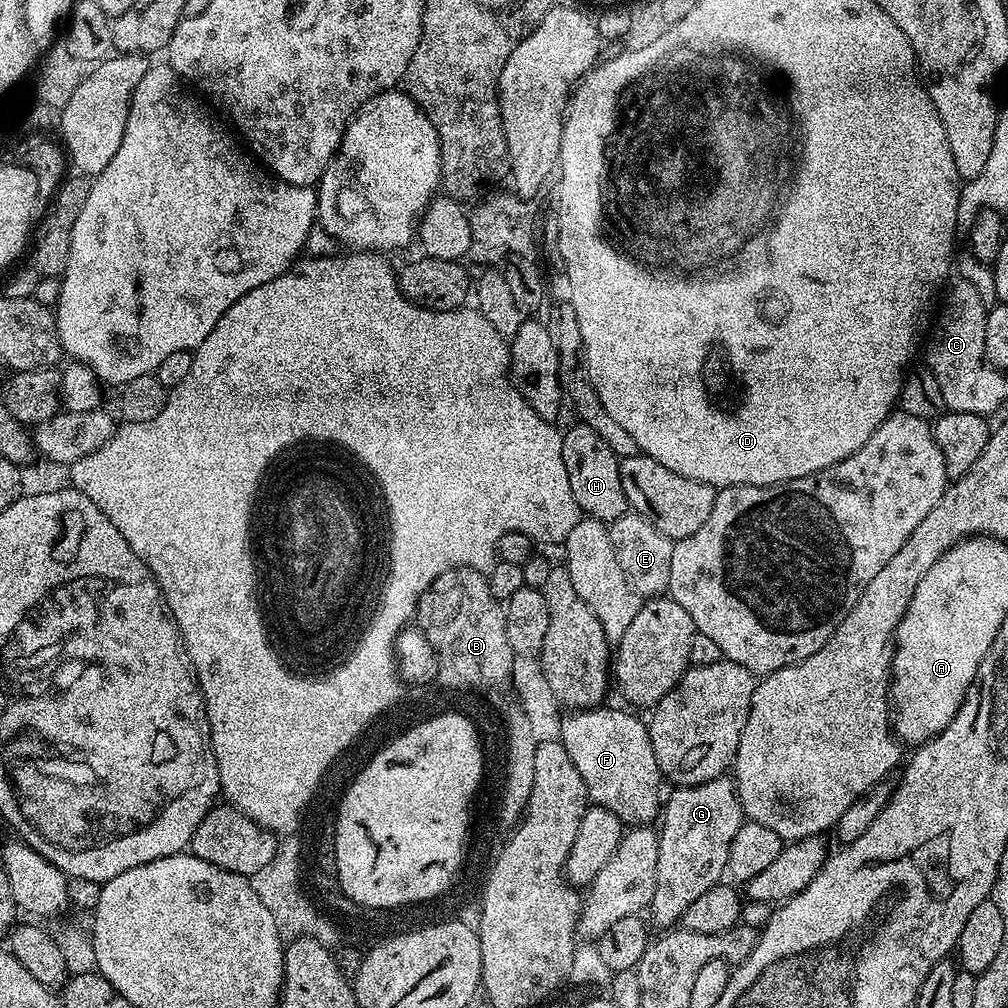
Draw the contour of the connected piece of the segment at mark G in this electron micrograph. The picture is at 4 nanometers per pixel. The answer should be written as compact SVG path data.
M731 779L711 780L689 788L677 787L673 792L676 793L662 804L664 825L658 828L656 889L650 905L651 923L656 923L660 930L671 929L683 917L690 902L706 894L710 886L721 883L728 866L730 842L734 842L734 834L738 834L745 819Z

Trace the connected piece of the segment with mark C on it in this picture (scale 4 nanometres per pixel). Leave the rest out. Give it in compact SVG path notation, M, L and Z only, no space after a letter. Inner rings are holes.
M957 279L952 289L947 289L948 297L940 308L940 317L931 325L932 337L928 340L928 361L926 367L929 372L938 378L938 387L942 390L942 398L947 411L961 412L962 414L978 414L991 417L991 412L996 412L1004 404L1004 376L1001 369L992 367L984 358L984 316L976 316L978 309L978 290L970 286L970 282Z

